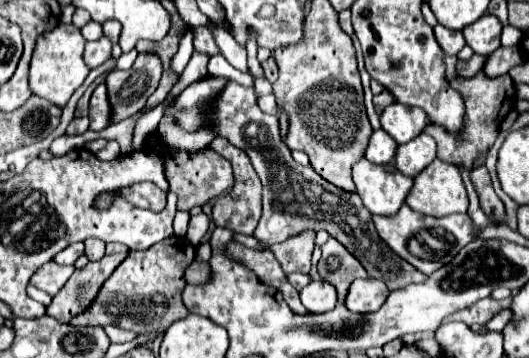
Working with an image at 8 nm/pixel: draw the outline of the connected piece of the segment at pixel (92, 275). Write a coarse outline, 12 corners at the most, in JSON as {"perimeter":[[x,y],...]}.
{"perimeter":[[126,253],[104,255],[76,269],[46,307],[68,323],[96,291]]}

